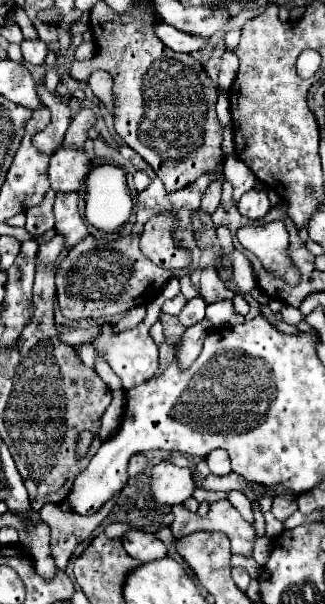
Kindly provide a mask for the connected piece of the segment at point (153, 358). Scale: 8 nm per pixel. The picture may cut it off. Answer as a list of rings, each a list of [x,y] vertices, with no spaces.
[[[171,278],[159,296],[146,306],[146,315],[143,321],[131,331],[123,331],[121,335],[113,335],[111,333],[111,325],[101,325],[103,327],[103,335],[93,343],[93,347],[97,351],[105,353],[111,369],[119,375],[119,379],[121,379],[125,389],[131,389],[131,387],[135,387],[139,383],[145,383],[145,381],[149,381],[149,379],[153,379],[157,375],[157,371],[159,371],[159,349],[157,349],[157,345],[153,343],[153,339],[149,335],[149,327],[157,321],[164,302],[174,298],[179,293],[179,279]]]

